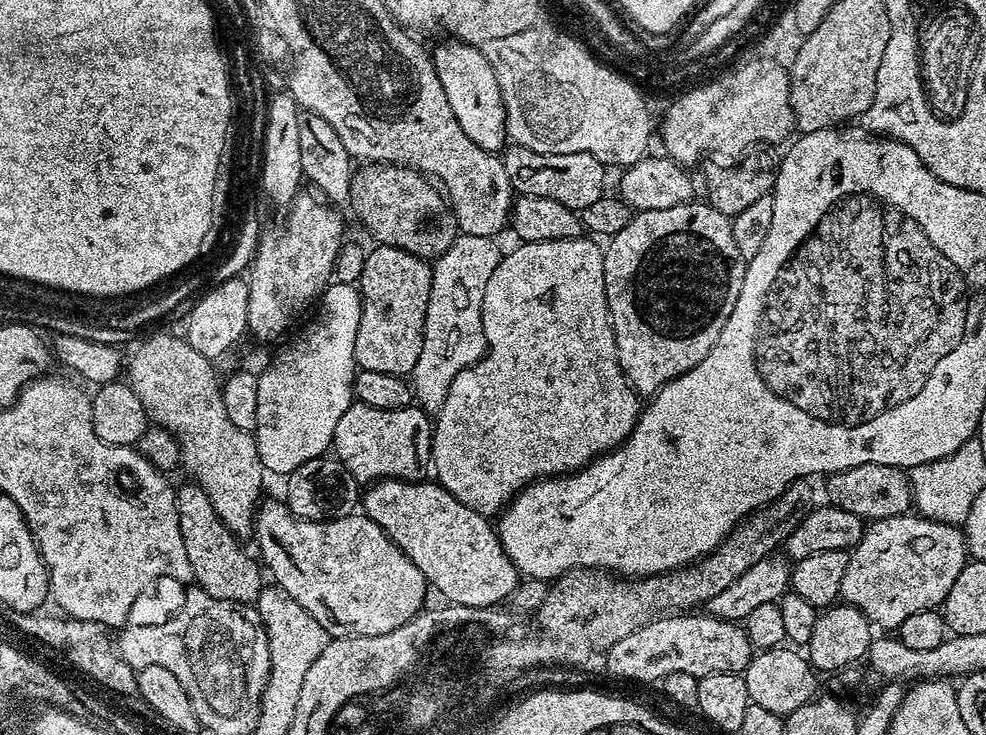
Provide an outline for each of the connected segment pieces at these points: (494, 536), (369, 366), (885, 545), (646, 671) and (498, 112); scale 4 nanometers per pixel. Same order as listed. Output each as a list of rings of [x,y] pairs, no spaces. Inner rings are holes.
[[[427,479],[419,480],[377,480],[372,488],[363,493],[362,512],[369,516],[395,544],[422,570],[422,574],[433,589],[445,596],[449,605],[470,606],[471,608],[492,608],[509,599],[522,580],[514,562],[500,544],[500,537],[493,521],[478,510],[470,510],[454,494],[450,494],[438,482],[427,484]]]
[[[376,246],[373,249],[365,258],[358,279],[362,318],[354,346],[356,363],[363,370],[407,377],[418,362],[418,354],[422,354],[426,306],[432,289],[432,264],[401,248]]]
[[[904,513],[894,518],[871,521],[859,542],[849,553],[846,573],[842,576],[840,596],[853,605],[875,627],[896,630],[912,614],[943,605],[954,581],[968,563],[963,529],[957,525],[928,520],[918,514]]]
[[[664,614],[649,619],[626,638],[606,649],[608,672],[624,680],[663,681],[666,674],[690,674],[697,678],[723,672],[743,673],[752,661],[754,649],[739,623],[703,614]]]
[[[444,38],[436,49],[431,49],[430,55],[438,82],[446,90],[446,102],[450,102],[454,118],[458,118],[458,126],[466,130],[466,138],[482,150],[499,153],[505,147],[508,132],[510,136],[510,121],[492,63],[477,48],[455,38]]]

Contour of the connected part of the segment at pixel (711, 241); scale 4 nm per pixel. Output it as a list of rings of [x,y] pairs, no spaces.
[[[707,202],[696,203],[636,212],[629,224],[610,237],[608,248],[606,244],[603,249],[606,302],[618,362],[633,390],[644,398],[655,396],[661,386],[686,374],[710,354],[742,290],[746,261],[738,254],[738,246],[734,246],[731,219]]]

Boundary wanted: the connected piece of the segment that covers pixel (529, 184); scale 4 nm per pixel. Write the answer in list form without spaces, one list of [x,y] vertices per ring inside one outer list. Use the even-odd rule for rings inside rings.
[[[513,143],[503,149],[502,159],[506,166],[506,178],[512,183],[513,193],[522,196],[537,196],[538,198],[554,198],[554,202],[562,202],[562,206],[573,210],[590,206],[606,194],[606,188],[604,188],[606,165],[598,158],[594,158],[594,154],[586,154],[585,152],[578,154],[538,154],[534,150],[523,148],[521,144]]]

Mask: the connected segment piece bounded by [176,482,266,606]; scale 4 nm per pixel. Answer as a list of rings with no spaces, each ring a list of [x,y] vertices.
[[[195,482],[187,483],[176,488],[176,509],[182,542],[186,546],[186,558],[190,558],[193,581],[214,598],[228,600],[237,606],[251,605],[266,587],[266,576],[257,557],[253,553],[252,557],[240,545],[243,543],[218,516],[218,510],[214,510],[206,490]]]

